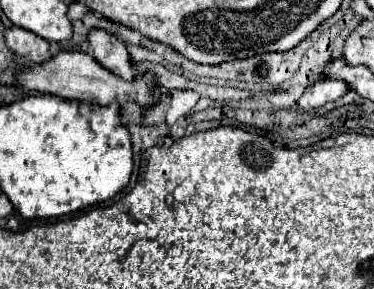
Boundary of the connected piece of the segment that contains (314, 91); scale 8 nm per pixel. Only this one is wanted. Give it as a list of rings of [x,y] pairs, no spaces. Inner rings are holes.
[[[322,79],[306,87],[304,95],[298,99],[298,107],[304,111],[322,107],[330,101],[336,101],[348,93],[348,85],[340,79]]]

